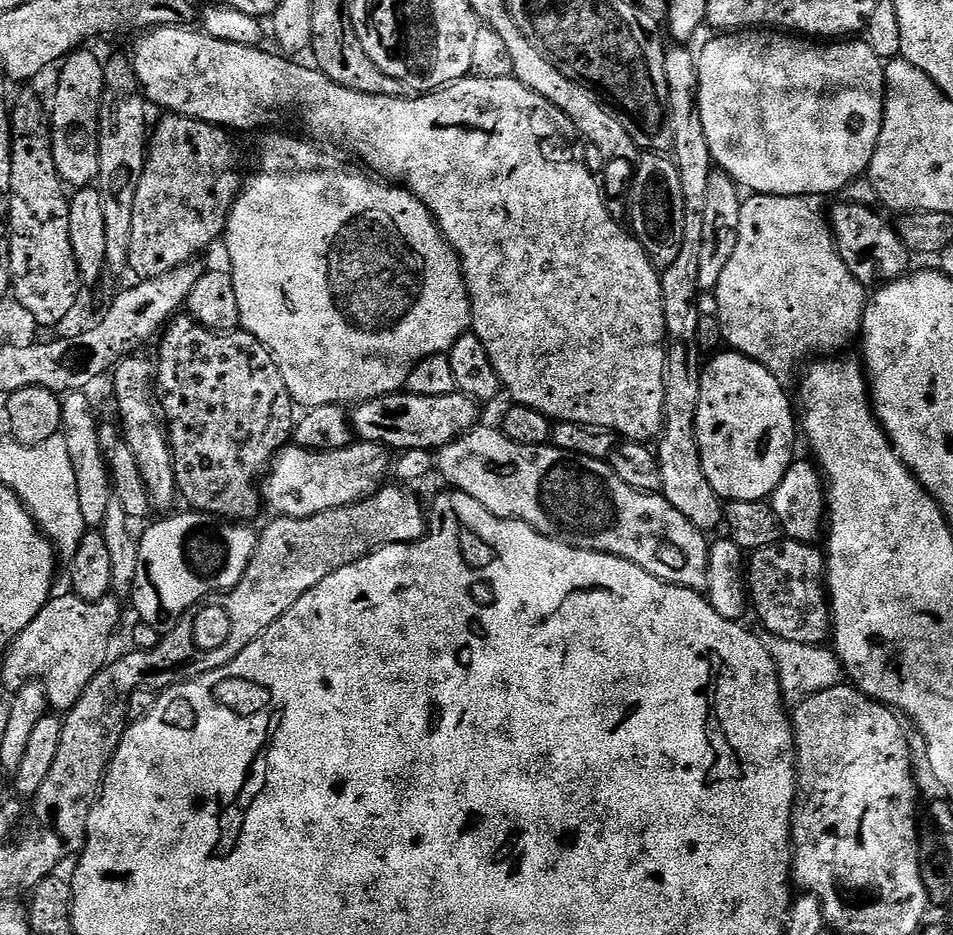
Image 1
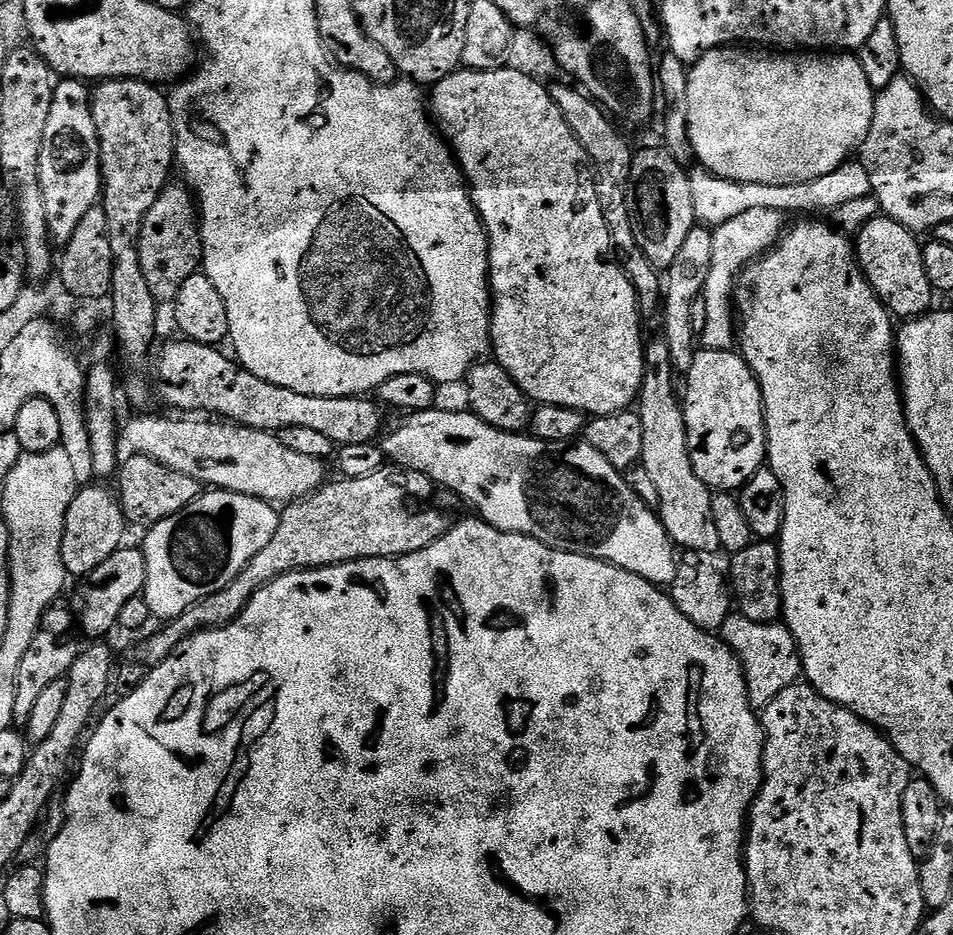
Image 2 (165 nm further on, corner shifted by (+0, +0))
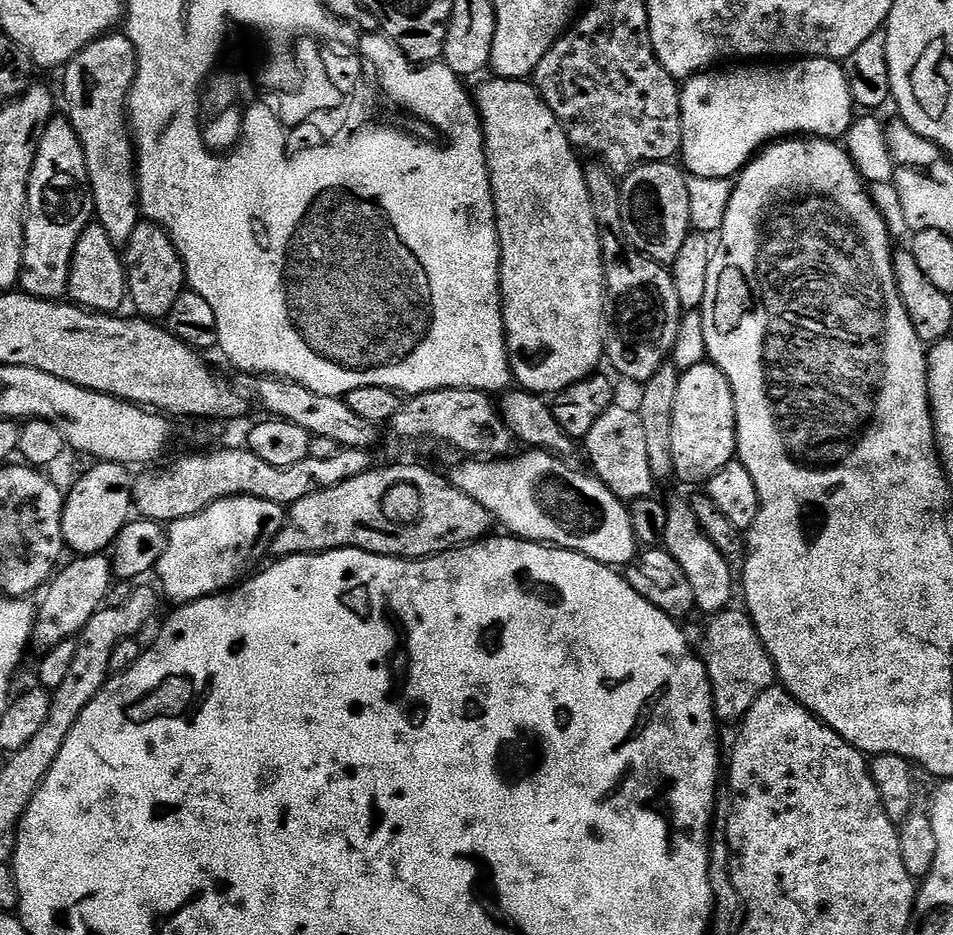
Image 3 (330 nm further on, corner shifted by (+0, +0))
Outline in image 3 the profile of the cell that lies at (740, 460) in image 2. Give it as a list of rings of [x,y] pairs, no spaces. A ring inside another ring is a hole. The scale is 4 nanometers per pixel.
[[[711,362],[686,368],[680,372],[678,395],[674,398],[674,470],[675,479],[688,484],[703,485],[722,466],[726,466],[736,456],[736,407],[730,382],[722,370]]]

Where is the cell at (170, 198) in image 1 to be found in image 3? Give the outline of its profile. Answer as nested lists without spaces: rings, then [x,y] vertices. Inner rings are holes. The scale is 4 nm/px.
[[[141,222],[134,230],[134,234],[130,234],[127,244],[123,245],[122,259],[128,277],[127,299],[130,304],[140,311],[137,313],[143,319],[163,321],[174,307],[178,294],[186,291],[184,263],[174,242],[160,225]]]

